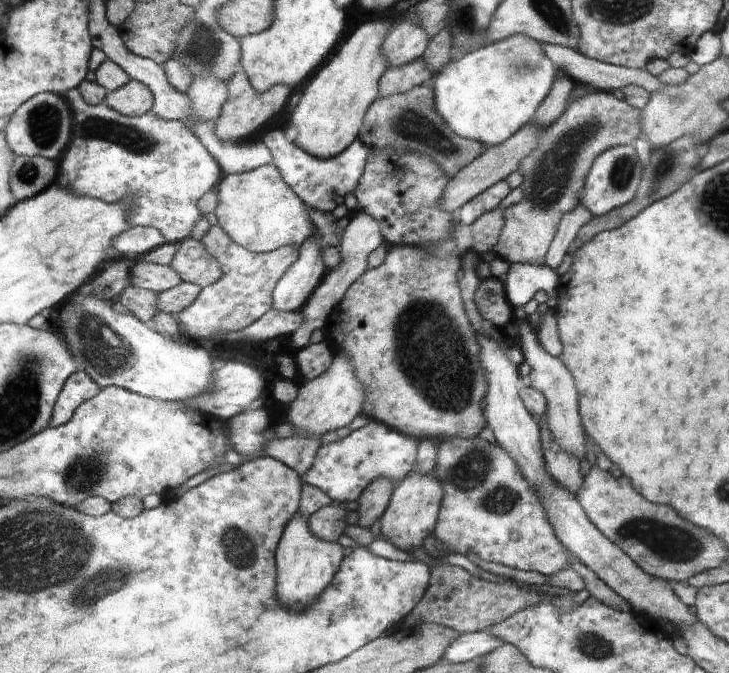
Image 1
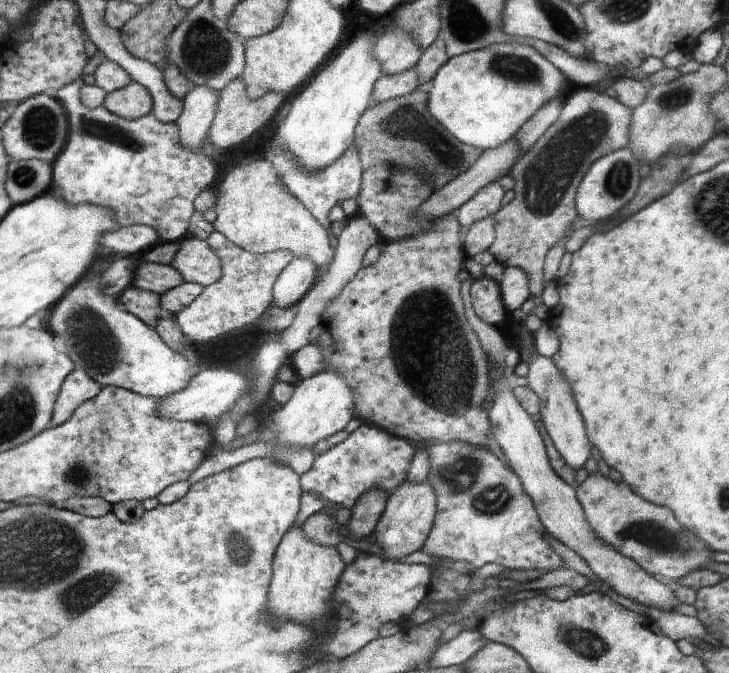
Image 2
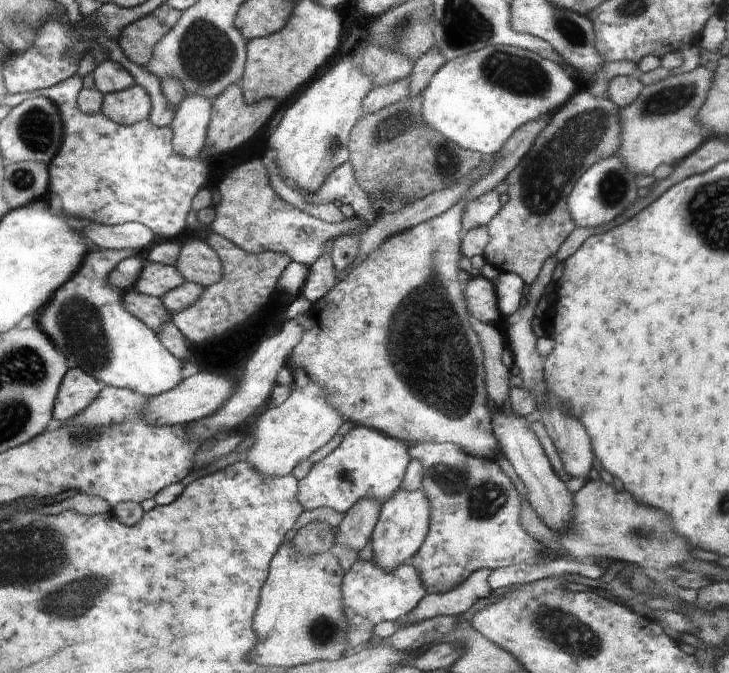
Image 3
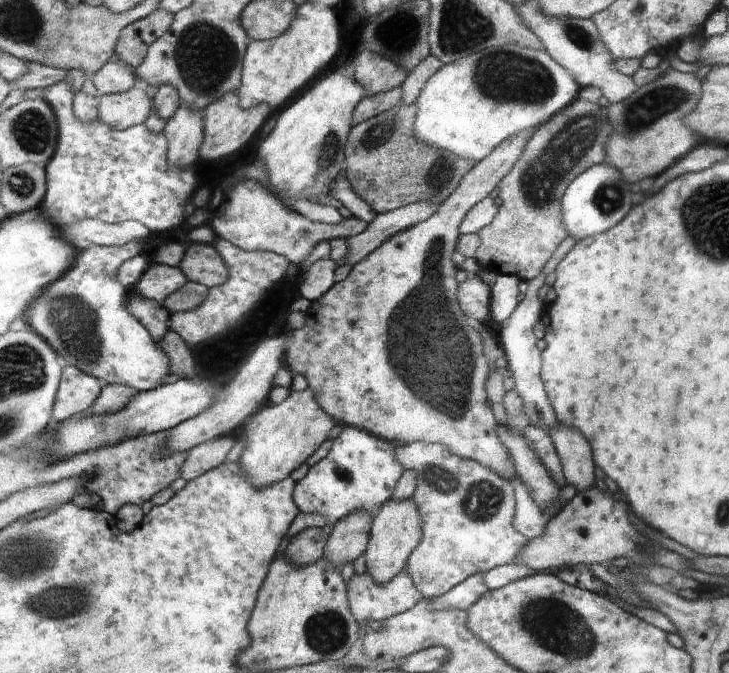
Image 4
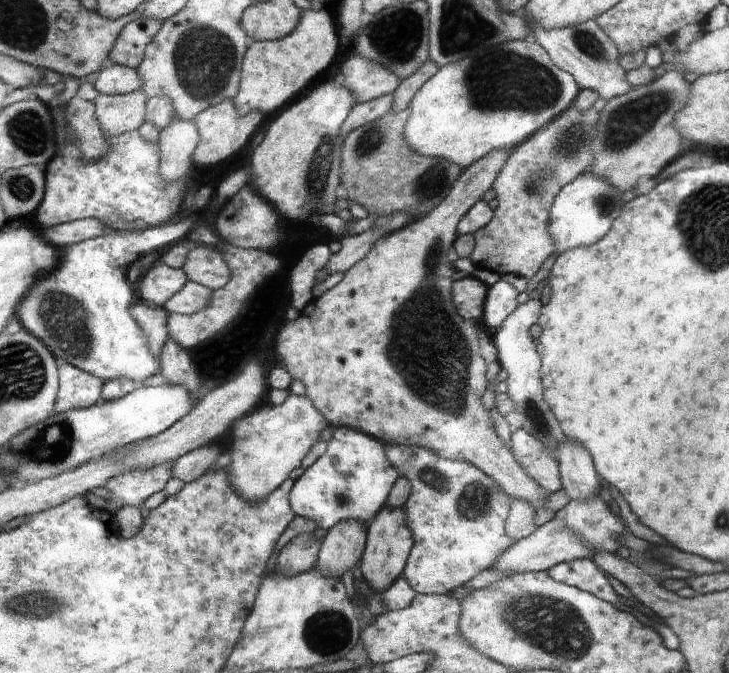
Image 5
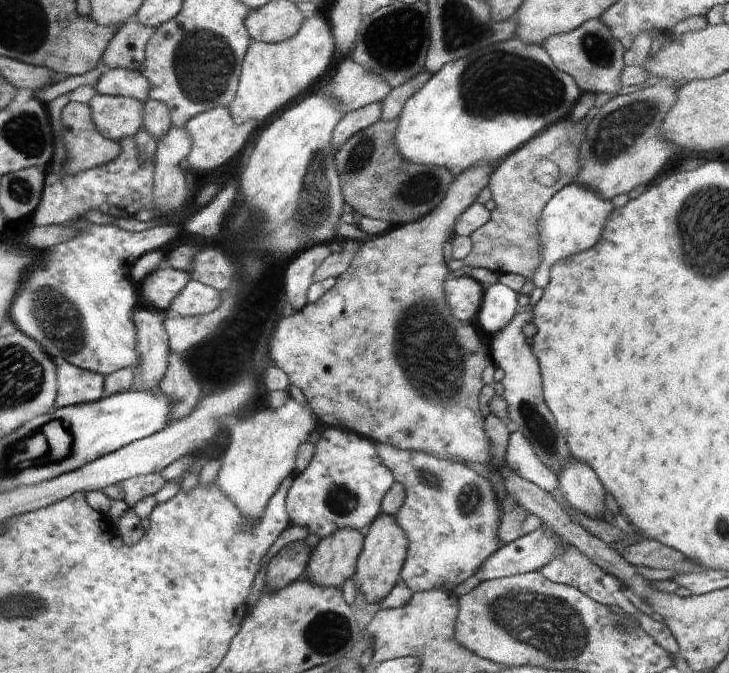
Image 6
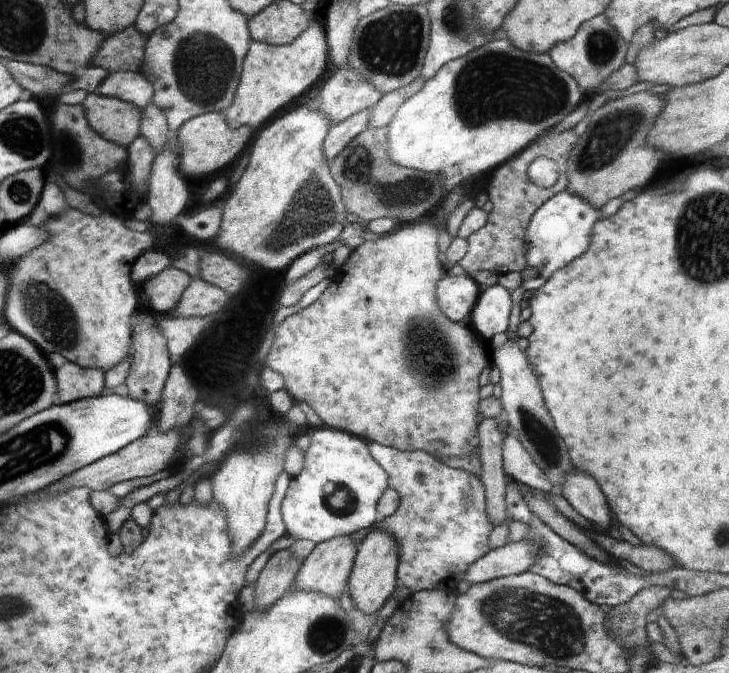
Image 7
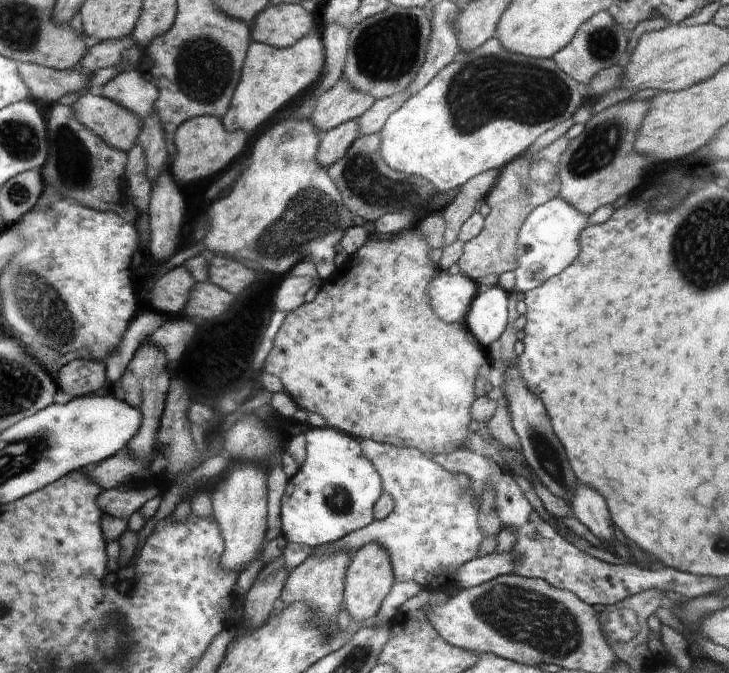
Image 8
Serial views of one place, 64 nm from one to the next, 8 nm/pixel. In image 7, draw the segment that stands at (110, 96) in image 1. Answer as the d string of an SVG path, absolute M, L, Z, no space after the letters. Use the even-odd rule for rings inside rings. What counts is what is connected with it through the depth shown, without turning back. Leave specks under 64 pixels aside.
M95 92L86 96L82 108L88 124L110 142L127 148L141 134L144 112L132 102Z

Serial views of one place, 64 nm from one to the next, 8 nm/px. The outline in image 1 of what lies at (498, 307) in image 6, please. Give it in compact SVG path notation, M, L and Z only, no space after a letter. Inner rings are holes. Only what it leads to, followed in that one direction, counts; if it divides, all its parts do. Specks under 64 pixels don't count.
M530 262L510 263L506 275L506 295L514 306L522 308L526 302L534 298L539 290L547 292L550 298L558 298L556 284L558 273L548 264L530 264Z

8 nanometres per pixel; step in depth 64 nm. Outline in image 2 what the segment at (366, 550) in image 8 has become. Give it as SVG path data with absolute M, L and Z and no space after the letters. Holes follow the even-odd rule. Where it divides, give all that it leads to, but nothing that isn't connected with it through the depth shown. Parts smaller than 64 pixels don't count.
M408 482L389 494L388 504L381 520L377 522L375 543L386 552L389 559L398 561L402 556L418 552L425 546L437 518L437 491L430 482Z

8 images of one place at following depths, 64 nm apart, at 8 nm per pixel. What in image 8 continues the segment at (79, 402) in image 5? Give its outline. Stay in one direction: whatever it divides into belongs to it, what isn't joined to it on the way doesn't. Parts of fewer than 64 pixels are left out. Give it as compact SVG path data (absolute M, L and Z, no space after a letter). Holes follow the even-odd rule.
M74 359L60 367L57 377L62 392L73 398L104 393L108 385L105 363L98 360Z

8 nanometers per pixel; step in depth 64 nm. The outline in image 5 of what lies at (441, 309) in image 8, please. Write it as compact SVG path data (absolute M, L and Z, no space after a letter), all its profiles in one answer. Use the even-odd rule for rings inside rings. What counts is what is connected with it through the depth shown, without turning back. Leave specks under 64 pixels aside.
M474 277L464 278L453 284L453 302L457 312L469 320L478 320L482 316L486 298L486 285Z

